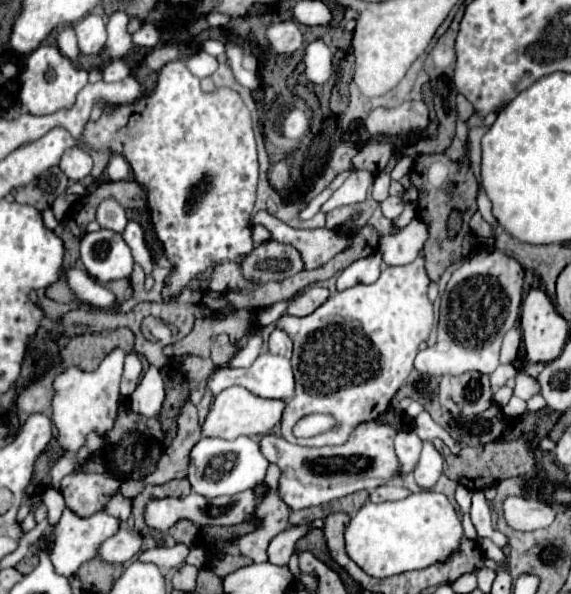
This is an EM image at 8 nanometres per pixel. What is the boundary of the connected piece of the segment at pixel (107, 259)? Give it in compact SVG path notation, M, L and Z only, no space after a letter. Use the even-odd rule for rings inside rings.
M98 230L82 238L80 258L88 274L98 282L110 282L130 278L134 270L134 258L118 232Z

